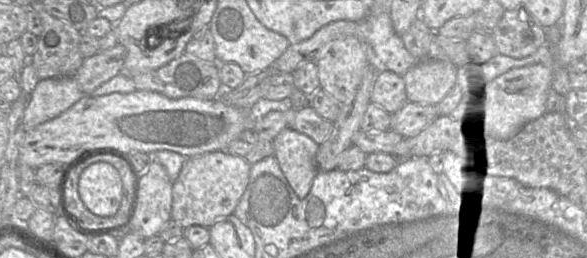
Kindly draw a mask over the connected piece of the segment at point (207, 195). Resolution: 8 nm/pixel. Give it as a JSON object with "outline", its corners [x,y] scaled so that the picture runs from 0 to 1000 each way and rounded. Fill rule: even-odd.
{"outline":[[[361,585],[319,609],[295,702],[291,849],[312,884],[339,872],[358,884],[371,853],[399,826],[424,705],[428,636],[385,585]]]}

